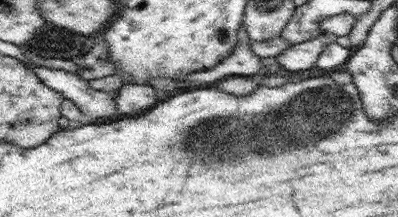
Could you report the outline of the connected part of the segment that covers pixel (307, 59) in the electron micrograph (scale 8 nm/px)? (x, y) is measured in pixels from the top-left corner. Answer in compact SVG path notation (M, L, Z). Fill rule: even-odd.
M321 34L321 36L313 38L313 40L293 44L285 52L281 52L279 56L273 56L273 58L277 58L275 64L279 64L283 70L289 70L291 74L307 72L317 62L317 58L323 54L325 46L329 46L333 40L335 40L335 36Z

